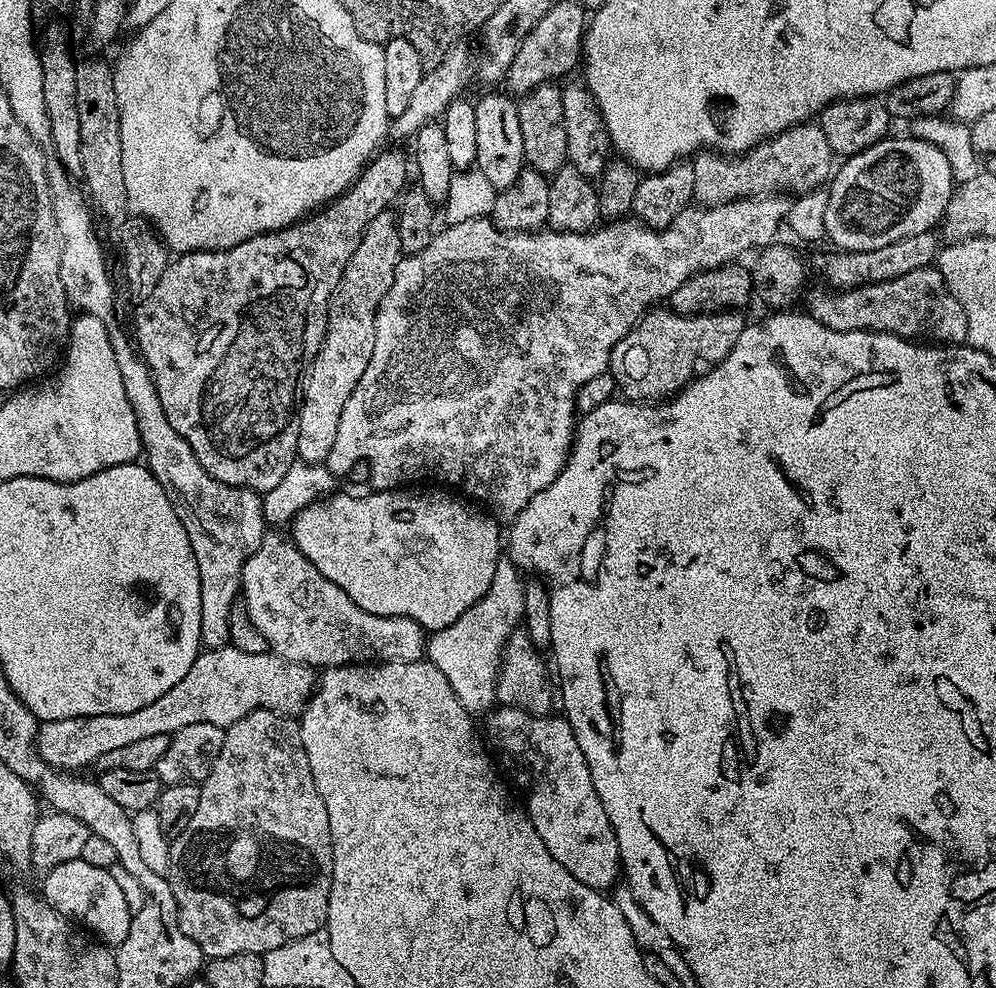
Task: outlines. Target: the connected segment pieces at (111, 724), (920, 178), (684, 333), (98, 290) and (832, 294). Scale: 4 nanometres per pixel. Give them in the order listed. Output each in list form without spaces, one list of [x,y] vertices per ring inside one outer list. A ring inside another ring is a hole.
[[[234,647],[210,648],[201,651],[194,666],[190,666],[190,674],[174,686],[174,690],[166,690],[162,698],[150,702],[150,706],[142,706],[142,710],[134,710],[130,714],[98,714],[82,718],[62,718],[61,720],[45,720],[36,729],[36,749],[40,756],[57,770],[84,770],[87,764],[95,765],[102,754],[110,754],[110,750],[119,750],[122,746],[131,746],[142,738],[151,738],[154,734],[166,734],[182,730],[182,726],[191,726],[193,722],[214,722],[214,726],[228,729],[238,718],[246,718],[255,708],[265,708],[271,712],[279,712],[281,716],[296,718],[303,713],[309,698],[318,687],[318,676],[311,667],[290,662],[269,650],[264,653],[243,653]]]
[[[892,134],[874,146],[847,157],[841,164],[844,165],[835,169],[826,188],[826,236],[837,244],[837,249],[846,252],[878,250],[912,234],[931,232],[943,221],[944,211],[954,191],[954,181],[951,164],[938,146],[911,134]]]
[[[656,306],[644,313],[632,329],[614,346],[608,363],[615,387],[632,402],[664,402],[681,392],[697,376],[705,376],[709,370],[722,363],[726,354],[734,350],[738,334],[746,323],[745,313],[740,310],[702,312],[698,316],[683,316],[668,306]]]
[[[59,166],[53,167],[48,173],[48,181],[52,187],[52,205],[62,246],[62,286],[73,309],[80,308],[76,310],[89,316],[108,318],[112,312],[112,276],[104,265],[104,252],[100,249],[100,240],[96,237],[95,230],[92,229],[94,212],[86,203],[85,193],[79,187],[76,189],[68,180],[71,180],[69,173]]]
[[[935,266],[911,270],[889,281],[829,291],[820,292],[813,298],[810,315],[830,330],[892,332],[896,336],[935,342],[940,346],[960,346],[967,341],[966,312],[952,297],[940,269]]]

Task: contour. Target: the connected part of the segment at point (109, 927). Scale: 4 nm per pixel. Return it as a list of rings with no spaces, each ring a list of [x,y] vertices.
[[[81,859],[71,860],[43,873],[42,879],[44,901],[54,906],[58,914],[62,914],[73,924],[91,933],[95,939],[109,946],[126,942],[126,934],[130,934],[130,922],[134,914],[126,906],[126,897],[115,884],[109,869],[90,866],[90,862]]]

